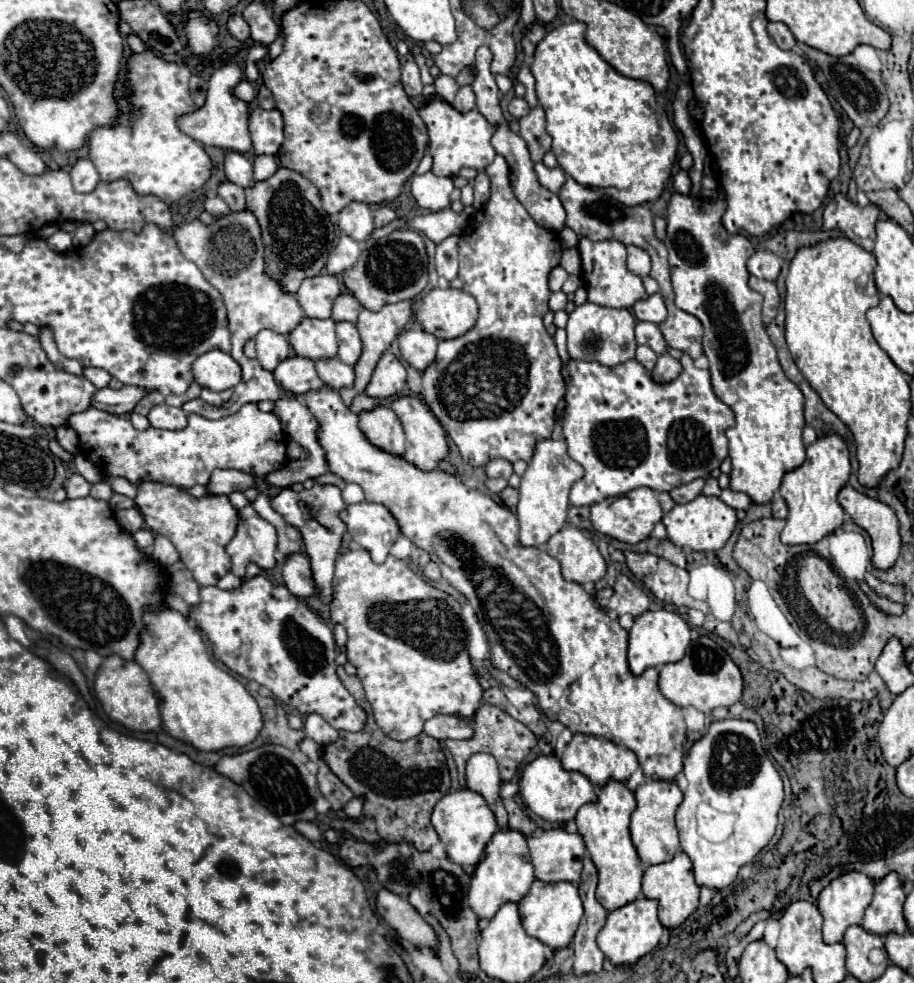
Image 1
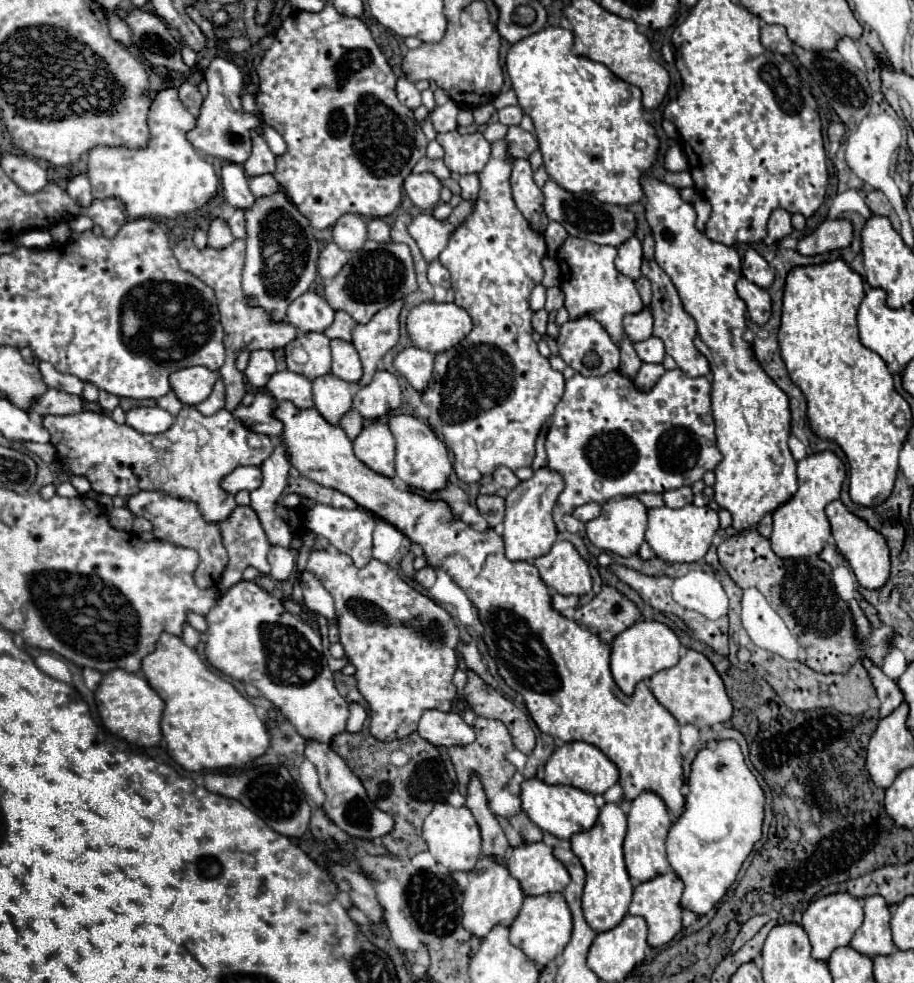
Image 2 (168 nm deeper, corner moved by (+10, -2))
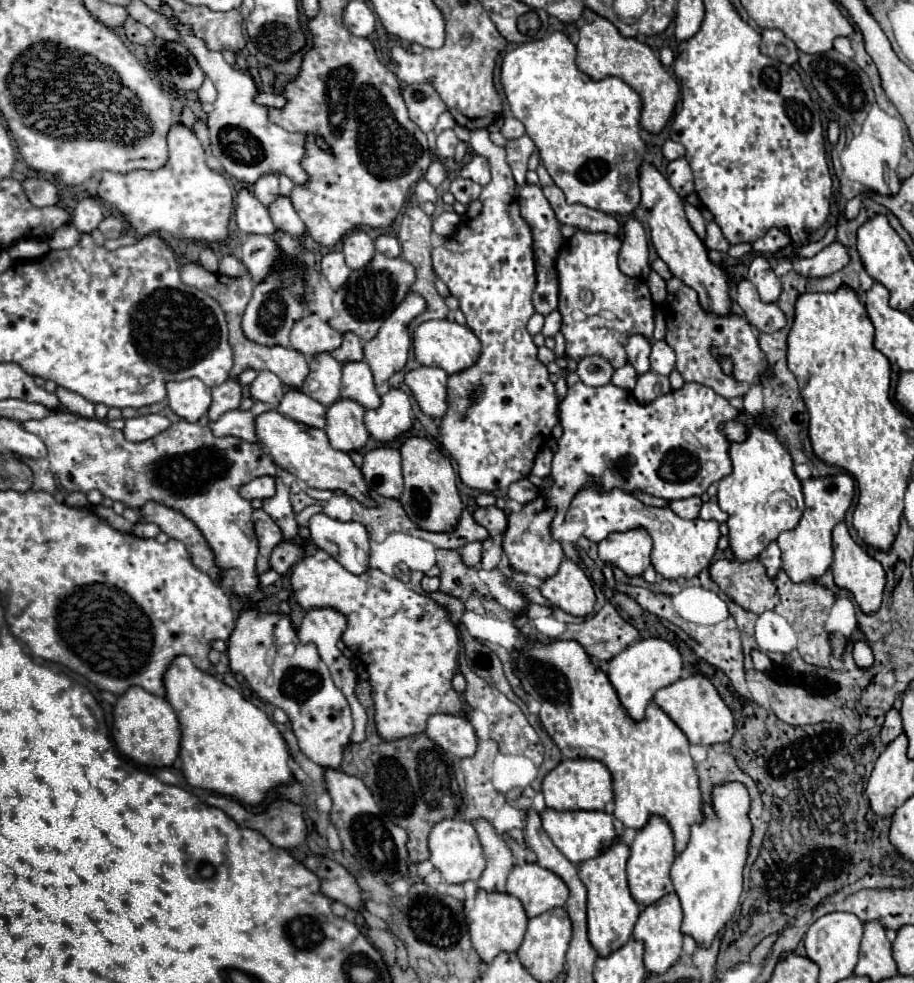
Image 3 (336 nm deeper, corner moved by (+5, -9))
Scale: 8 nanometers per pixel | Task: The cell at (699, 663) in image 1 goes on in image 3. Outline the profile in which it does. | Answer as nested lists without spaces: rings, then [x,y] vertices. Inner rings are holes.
[[[689,675],[655,693],[655,703],[671,717],[671,721],[687,735],[691,745],[727,743],[733,737],[735,725],[729,707],[723,703],[715,687],[703,675]]]

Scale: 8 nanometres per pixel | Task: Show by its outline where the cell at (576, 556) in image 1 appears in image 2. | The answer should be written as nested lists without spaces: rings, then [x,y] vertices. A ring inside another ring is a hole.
[[[556,540],[550,552],[536,558],[534,564],[546,586],[560,594],[582,596],[592,590],[588,564],[568,540]]]

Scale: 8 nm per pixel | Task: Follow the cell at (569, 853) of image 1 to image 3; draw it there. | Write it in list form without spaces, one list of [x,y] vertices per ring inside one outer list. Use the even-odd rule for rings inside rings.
[[[537,863],[515,865],[507,879],[507,893],[521,901],[529,919],[555,907],[563,907],[569,897],[567,885]]]

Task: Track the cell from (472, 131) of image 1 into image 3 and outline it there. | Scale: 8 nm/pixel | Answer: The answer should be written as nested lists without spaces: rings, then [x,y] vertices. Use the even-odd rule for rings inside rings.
[[[471,157],[461,169],[459,169],[459,175],[461,177],[467,177],[467,179],[473,179],[475,183],[479,185],[487,185],[491,181],[491,173],[489,173],[489,163],[485,157]]]

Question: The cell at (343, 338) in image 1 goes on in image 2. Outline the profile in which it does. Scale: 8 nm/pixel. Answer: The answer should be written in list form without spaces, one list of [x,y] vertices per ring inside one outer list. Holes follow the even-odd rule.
[[[334,338],[330,342],[330,348],[332,348],[332,374],[346,382],[358,382],[362,376],[362,364],[352,342],[338,342],[338,338]]]

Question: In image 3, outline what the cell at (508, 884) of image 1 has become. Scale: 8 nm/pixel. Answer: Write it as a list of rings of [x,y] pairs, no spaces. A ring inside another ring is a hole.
[[[479,891],[475,897],[475,907],[469,911],[469,935],[473,949],[481,957],[481,961],[491,963],[499,953],[515,953],[523,943],[523,935],[527,929],[527,915],[519,899],[507,893],[487,893]]]

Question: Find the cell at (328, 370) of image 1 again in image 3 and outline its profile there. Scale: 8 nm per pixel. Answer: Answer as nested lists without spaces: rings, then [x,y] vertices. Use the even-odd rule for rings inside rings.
[[[339,399],[327,409],[327,427],[325,433],[333,449],[351,453],[367,445],[369,433],[363,425],[365,409],[349,399]]]

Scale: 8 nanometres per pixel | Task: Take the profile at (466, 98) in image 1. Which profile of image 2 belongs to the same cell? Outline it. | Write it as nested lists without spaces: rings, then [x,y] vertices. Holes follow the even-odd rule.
[[[448,100],[444,106],[436,108],[432,112],[432,122],[434,122],[434,130],[438,132],[448,132],[448,130],[454,130],[458,128],[456,124],[456,116],[458,116],[458,104],[454,100]]]

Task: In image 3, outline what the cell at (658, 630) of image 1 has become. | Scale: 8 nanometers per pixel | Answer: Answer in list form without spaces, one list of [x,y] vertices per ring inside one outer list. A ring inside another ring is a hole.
[[[651,637],[651,639],[637,641],[635,645],[629,645],[619,655],[615,655],[609,661],[607,677],[613,685],[613,689],[617,691],[617,697],[621,701],[625,713],[633,721],[641,721],[647,705],[653,701],[655,691],[675,683],[681,677],[681,669],[683,669],[683,663],[681,663],[679,651],[673,645],[669,645],[667,641]]]

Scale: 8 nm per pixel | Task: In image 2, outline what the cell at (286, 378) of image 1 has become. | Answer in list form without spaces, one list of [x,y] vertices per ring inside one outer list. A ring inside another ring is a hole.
[[[282,370],[270,376],[266,388],[270,390],[270,394],[282,402],[282,400],[290,400],[294,402],[298,408],[312,408],[312,384],[308,378],[302,378],[300,374],[294,374],[292,370]]]

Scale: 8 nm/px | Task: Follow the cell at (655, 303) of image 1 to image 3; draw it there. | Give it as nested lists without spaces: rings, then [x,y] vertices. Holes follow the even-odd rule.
[[[633,335],[627,343],[627,361],[633,365],[637,375],[643,375],[649,371],[649,353],[651,353],[651,343],[643,335]]]

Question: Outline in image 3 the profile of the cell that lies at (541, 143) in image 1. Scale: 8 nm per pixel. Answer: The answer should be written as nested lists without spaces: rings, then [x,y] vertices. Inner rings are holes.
[[[523,135],[517,141],[509,141],[505,151],[507,151],[507,165],[511,165],[511,173],[517,181],[517,185],[523,187],[525,175],[527,175],[527,161],[529,161],[531,153],[535,151],[535,145],[527,135]]]

